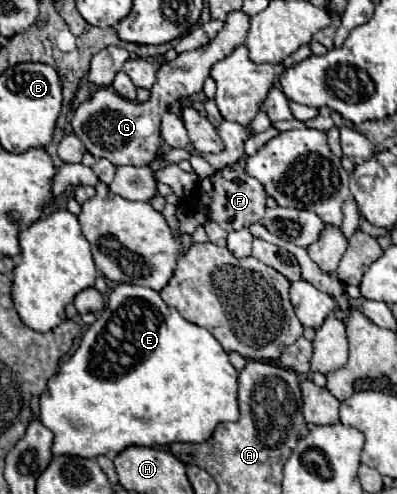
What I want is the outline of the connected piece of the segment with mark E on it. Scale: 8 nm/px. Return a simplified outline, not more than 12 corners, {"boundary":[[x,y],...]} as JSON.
{"boundary":[[120,283],[40,395],[52,455],[236,421],[210,331]]}

